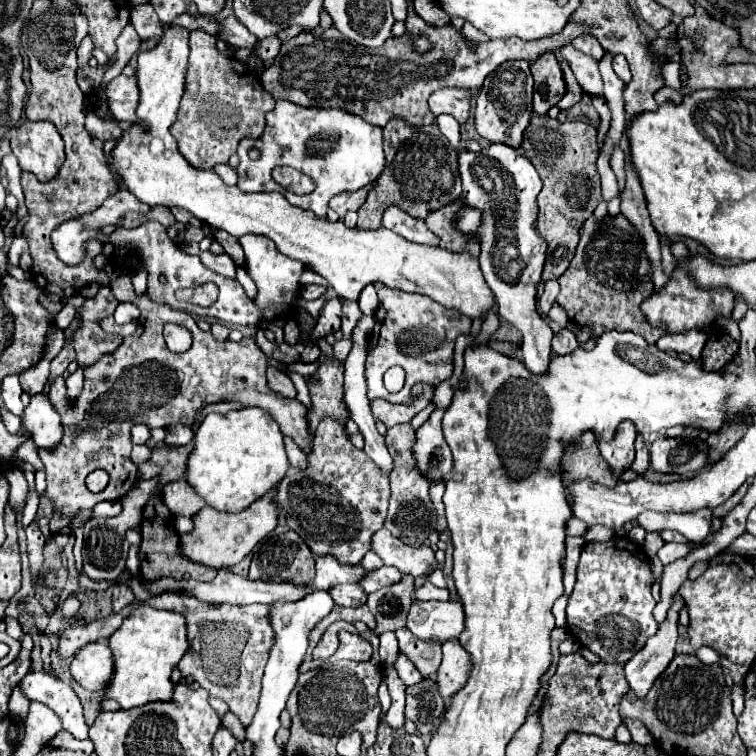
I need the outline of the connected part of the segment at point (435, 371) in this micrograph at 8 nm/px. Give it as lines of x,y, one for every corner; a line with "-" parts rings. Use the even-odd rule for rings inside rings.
376,283
376,293
380,297
380,307
376,311
376,327
368,341
368,357
366,357
366,383
368,383
368,399
386,399
390,403
408,403
410,387
416,381
428,381
432,385
440,385
448,377
452,377
452,351
458,335
470,335
472,321
468,317
456,317
454,309
444,309
436,305
430,297
418,293
404,293
398,289
390,289
382,283
-
392,365
400,365
406,371
406,383
400,393
390,393
382,385
382,375

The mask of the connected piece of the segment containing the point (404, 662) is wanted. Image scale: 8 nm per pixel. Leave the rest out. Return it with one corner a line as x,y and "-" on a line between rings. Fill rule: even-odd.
400,653
398,655
398,661
396,661
396,665
394,665
394,669
398,671
398,677
402,679
402,683
406,685
406,687
412,687
412,685
416,685
416,683
420,683
424,677
414,669
414,665

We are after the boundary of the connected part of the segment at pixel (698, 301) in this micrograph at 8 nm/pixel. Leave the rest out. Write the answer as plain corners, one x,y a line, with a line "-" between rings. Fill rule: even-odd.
676,269
670,277
670,281
652,297
648,297
642,303
642,313
648,317
652,325
666,323
668,331
688,331
688,329
702,329
716,323
718,315
730,315
732,313
735,295
729,289
717,289
705,291
696,285
696,281
688,281
688,275
680,269

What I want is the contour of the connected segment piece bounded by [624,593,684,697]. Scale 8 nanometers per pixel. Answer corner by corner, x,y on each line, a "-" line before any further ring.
676,593
674,603
668,609
666,621
660,623
656,637
650,637
644,643
644,647
640,649
640,653
636,653
636,657
632,657
632,661
628,661
624,665
626,679
628,679
630,689
634,691
636,697
646,697
646,693
654,685
656,677
674,659
676,633
678,633
676,627
678,627
678,615
680,615
682,607
684,607
684,599

